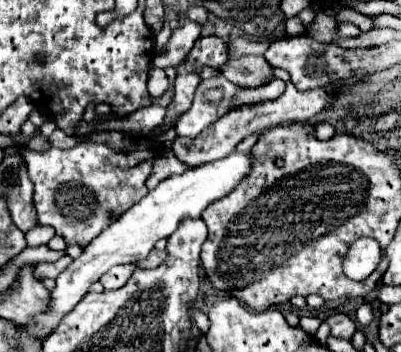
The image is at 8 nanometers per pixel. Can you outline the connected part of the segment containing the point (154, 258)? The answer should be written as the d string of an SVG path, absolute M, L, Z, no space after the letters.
M151 250L151 254L149 254L145 260L137 262L137 266L139 266L139 268L155 268L155 266L161 266L163 262L167 262L167 252Z

